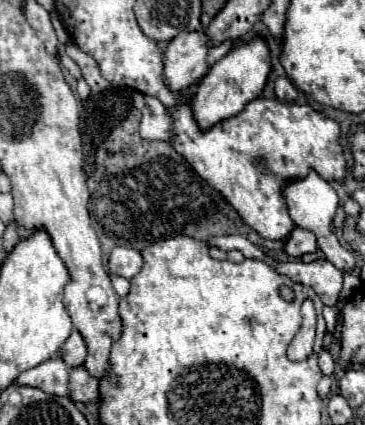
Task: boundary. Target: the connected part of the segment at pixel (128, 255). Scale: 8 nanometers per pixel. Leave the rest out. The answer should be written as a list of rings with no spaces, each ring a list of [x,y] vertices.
[[[115,247],[109,255],[107,271],[109,275],[121,275],[125,279],[131,279],[133,275],[139,273],[141,265],[143,265],[143,259],[139,251],[129,249],[129,247]]]

